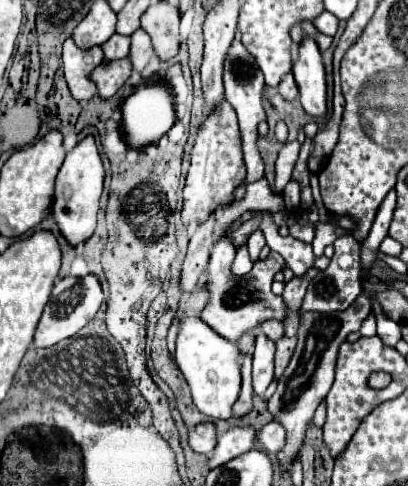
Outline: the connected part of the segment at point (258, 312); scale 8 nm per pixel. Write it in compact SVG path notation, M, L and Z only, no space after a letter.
M230 236L218 238L214 248L212 248L212 256L210 256L210 264L206 270L206 284L208 284L208 304L206 308L200 312L200 318L222 338L236 342L242 332L250 332L250 328L258 328L260 332L260 324L264 320L284 320L286 316L286 308L282 308L282 298L272 294L270 290L270 276L274 276L280 270L280 264L272 258L266 260L258 260L254 264L254 268L250 270L250 274L246 274L244 278L232 276L232 244L230 244Z

